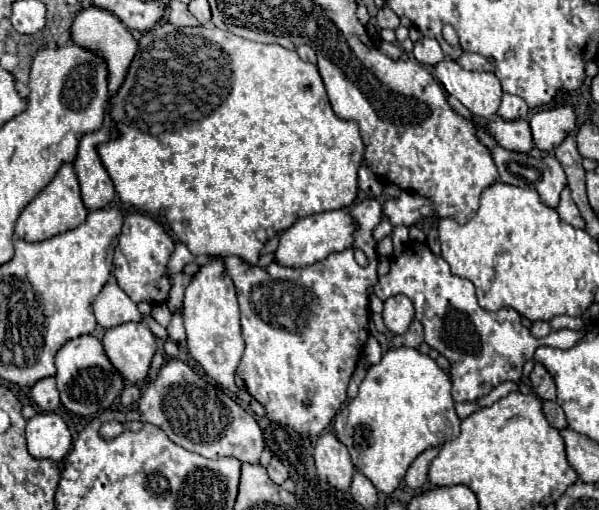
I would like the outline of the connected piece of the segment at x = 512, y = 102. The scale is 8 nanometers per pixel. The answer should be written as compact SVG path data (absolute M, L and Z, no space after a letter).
M504 94L498 116L502 116L504 120L518 120L518 118L526 118L528 114L530 114L530 108L520 96Z

